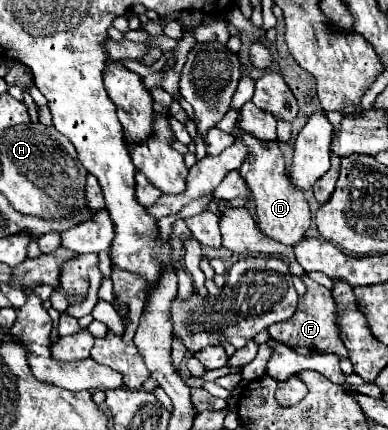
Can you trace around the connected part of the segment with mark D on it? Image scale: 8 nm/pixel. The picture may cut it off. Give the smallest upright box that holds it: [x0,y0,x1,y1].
[216,109,312,247]

